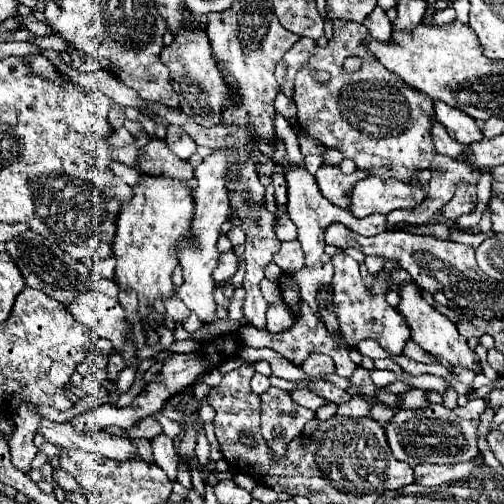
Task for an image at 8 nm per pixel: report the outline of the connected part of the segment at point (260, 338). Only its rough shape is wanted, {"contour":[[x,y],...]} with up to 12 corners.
{"contour":[[300,299],[292,329],[272,335],[248,325],[244,345],[270,347],[302,365],[310,353],[330,355],[348,379],[356,365]]}

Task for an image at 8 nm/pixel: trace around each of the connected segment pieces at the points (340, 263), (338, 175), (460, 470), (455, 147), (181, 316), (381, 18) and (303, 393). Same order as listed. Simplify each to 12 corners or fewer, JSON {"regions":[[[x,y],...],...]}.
{"regions":[[[332,257],[334,303],[348,345],[374,339],[396,357],[408,335],[388,305],[388,259],[366,287],[357,261]],[[320,167],[322,195],[348,211],[348,187],[368,177],[366,171],[344,175],[338,167]],[[484,455],[464,463],[418,465],[416,483],[456,483],[484,465]],[[432,115],[432,135],[436,151],[458,159],[466,147],[456,143],[436,123]],[[180,297],[164,303],[174,323],[184,323],[190,311]],[[384,9],[368,15],[364,25],[376,41],[390,43],[394,29]],[[308,389],[292,391],[298,405],[318,411],[328,403]]]}

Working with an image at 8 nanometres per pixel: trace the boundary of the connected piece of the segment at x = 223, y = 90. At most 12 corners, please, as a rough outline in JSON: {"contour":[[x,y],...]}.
{"contour":[[200,31],[162,49],[180,109],[218,125],[228,87]]}

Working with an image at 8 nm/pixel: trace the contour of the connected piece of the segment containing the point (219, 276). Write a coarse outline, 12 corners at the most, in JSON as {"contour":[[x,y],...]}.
{"contour":[[234,249],[220,255],[212,277],[216,283],[230,279],[238,269]]}

